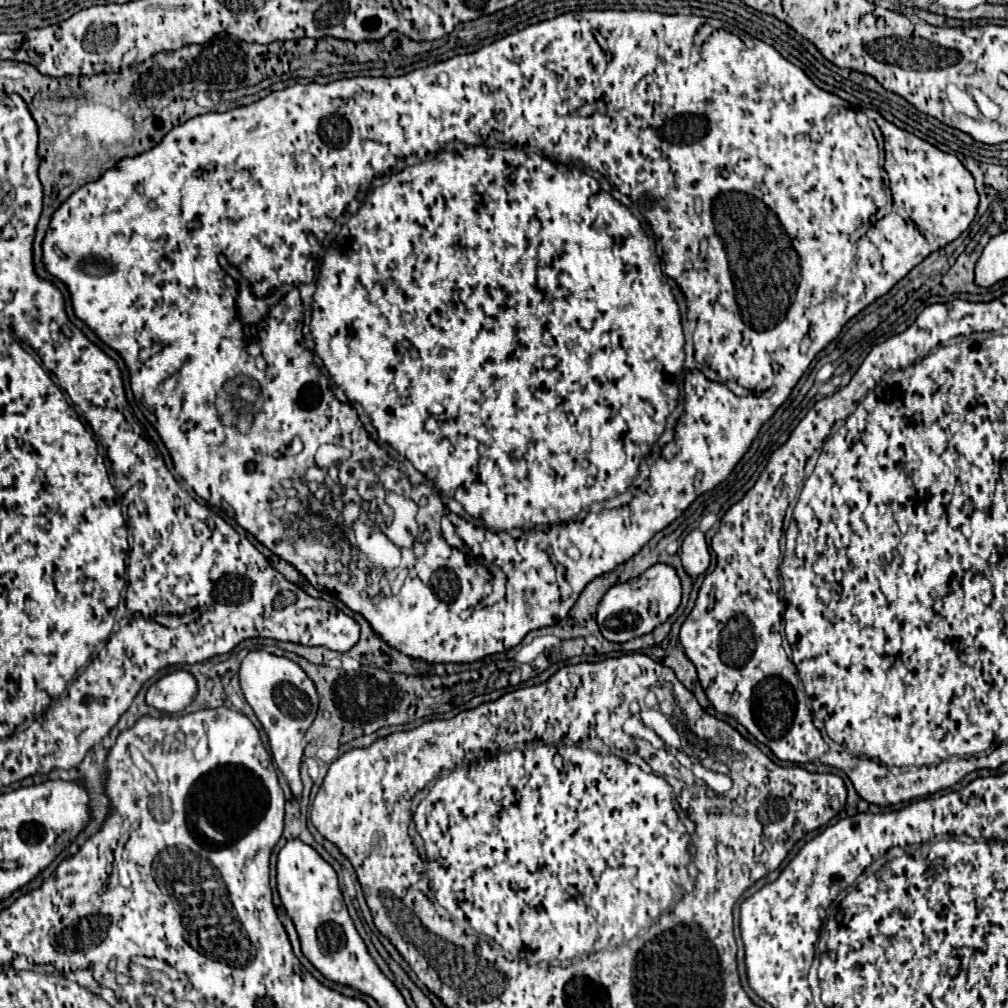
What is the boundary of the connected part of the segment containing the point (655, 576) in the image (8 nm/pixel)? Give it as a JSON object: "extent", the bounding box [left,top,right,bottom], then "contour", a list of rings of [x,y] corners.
{"extent":[598,564,680,644],"contour":[[[654,564],[644,574],[640,574],[640,578],[634,578],[632,582],[624,582],[620,586],[612,586],[612,590],[604,594],[598,606],[598,626],[602,636],[610,642],[622,644],[650,634],[656,626],[664,624],[676,612],[676,608],[680,606],[680,594],[680,578],[668,564]]]}

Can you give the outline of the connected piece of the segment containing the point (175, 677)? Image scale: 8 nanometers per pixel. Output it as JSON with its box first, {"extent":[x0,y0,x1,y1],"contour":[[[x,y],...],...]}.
{"extent":[146,670,196,712],"contour":[[[180,670],[174,674],[168,674],[154,682],[148,688],[146,702],[162,712],[180,712],[184,710],[192,698],[196,696],[196,680],[192,674]]]}

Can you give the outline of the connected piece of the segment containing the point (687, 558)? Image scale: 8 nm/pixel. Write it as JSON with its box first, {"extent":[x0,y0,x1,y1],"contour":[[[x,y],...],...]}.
{"extent":[682,530,710,578],"contour":[[[694,530],[686,536],[684,544],[682,544],[682,566],[686,570],[686,574],[690,578],[696,578],[700,574],[704,574],[710,566],[710,552],[704,540],[704,534],[700,530]]]}

